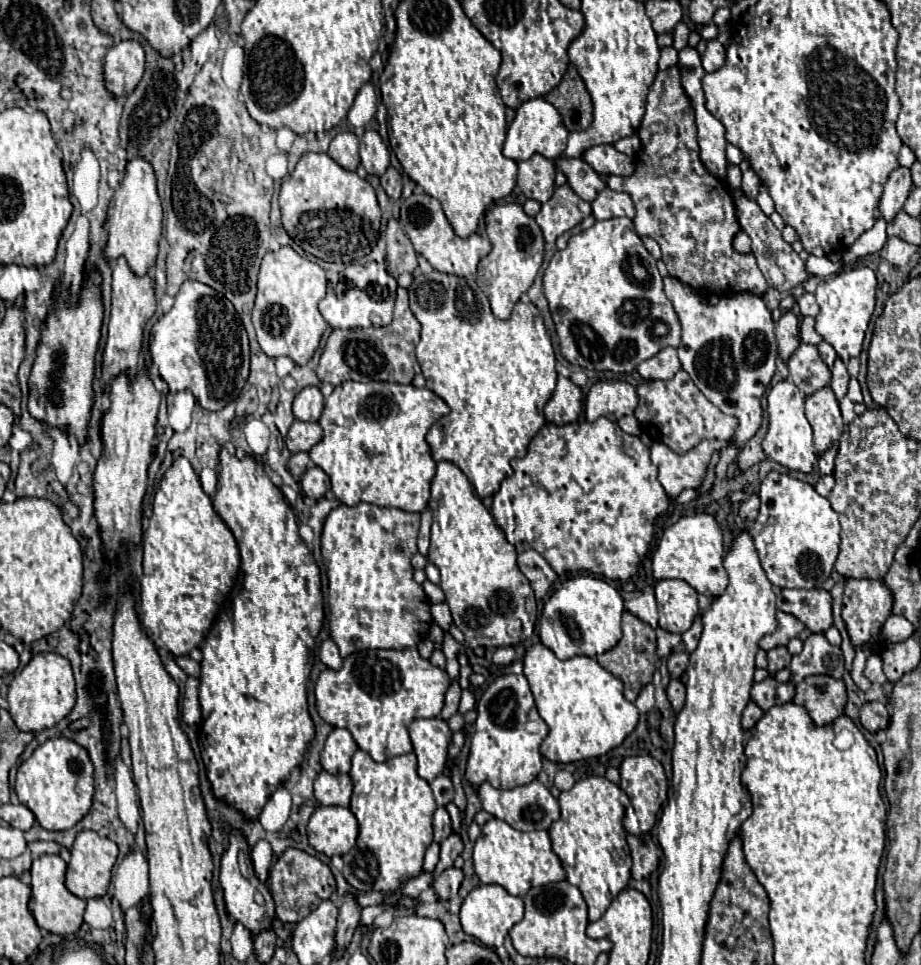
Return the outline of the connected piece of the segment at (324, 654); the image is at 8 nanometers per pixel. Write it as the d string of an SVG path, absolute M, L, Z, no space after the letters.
M324 640L322 642L322 646L320 646L320 660L328 666L328 668L332 668L332 670L338 670L338 668L342 668L342 658L340 658L340 654L338 654L338 646L334 644L334 640Z

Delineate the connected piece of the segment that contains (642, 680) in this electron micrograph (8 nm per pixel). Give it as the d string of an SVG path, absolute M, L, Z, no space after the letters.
M624 612L622 616L622 640L612 648L608 650L606 654L598 656L598 664L608 670L610 674L614 674L616 678L622 680L624 684L624 696L626 700L634 702L640 694L640 690L652 682L652 674L656 670L656 664L658 664L658 654L656 654L656 634L654 630L644 624L640 618L636 618L634 614L630 612Z

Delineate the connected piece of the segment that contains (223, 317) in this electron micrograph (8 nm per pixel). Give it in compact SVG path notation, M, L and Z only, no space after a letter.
M192 280L182 284L172 310L152 326L150 356L170 394L190 390L196 402L210 412L234 402L250 372L248 336L232 302L218 296L214 288Z

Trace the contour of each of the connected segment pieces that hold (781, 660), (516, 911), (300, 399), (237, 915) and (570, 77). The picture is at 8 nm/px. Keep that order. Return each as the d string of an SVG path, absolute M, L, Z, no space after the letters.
M778 646L778 648L770 650L770 652L768 652L768 672L770 672L770 676L772 676L776 670L786 668L786 666L790 664L790 658L792 658L792 654L786 650L786 646Z
M480 884L476 886L464 900L462 908L460 908L460 922L466 934L474 936L476 940L480 940L486 946L492 948L500 948L504 944L504 938L508 936L510 928L514 924L518 924L524 916L524 904L522 898L508 894L502 886L498 884Z
M306 386L296 398L294 398L294 404L292 404L292 412L298 420L302 422L318 422L320 414L322 414L322 404L324 404L324 398L322 398L322 392L320 388L316 386Z
M240 832L230 834L230 846L226 848L226 852L222 856L220 884L222 884L222 890L224 890L226 910L228 910L230 918L234 918L234 922L242 924L254 936L272 928L274 900L272 900L268 888L258 882L258 878L254 874L254 868L252 868L252 860L250 860L250 848L248 848L248 844L242 838Z
M570 64L564 80L544 96L564 118L564 126L570 132L586 130L592 124L592 100L584 86L584 80Z

